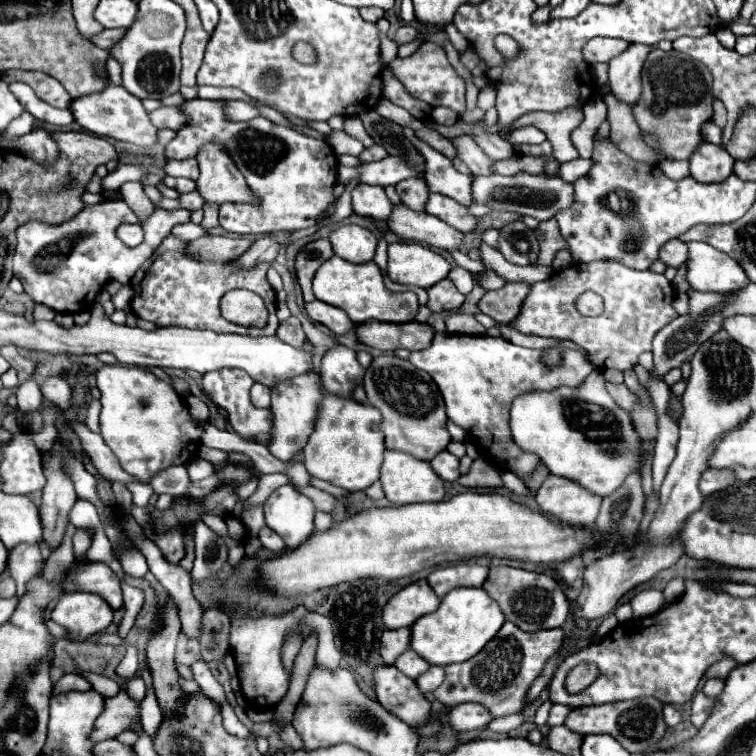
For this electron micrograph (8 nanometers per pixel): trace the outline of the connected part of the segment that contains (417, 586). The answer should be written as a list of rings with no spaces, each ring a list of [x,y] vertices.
[[[420,579],[402,591],[398,591],[384,609],[384,625],[388,629],[410,627],[416,619],[436,611],[440,605],[438,595],[428,587],[426,579]]]

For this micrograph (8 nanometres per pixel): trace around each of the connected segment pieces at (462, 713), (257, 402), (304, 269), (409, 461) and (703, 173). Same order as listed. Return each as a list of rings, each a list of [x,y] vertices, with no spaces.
[[[464,703],[464,705],[456,705],[450,711],[448,719],[456,731],[474,731],[474,729],[488,727],[488,723],[492,721],[492,715],[480,703]]]
[[[254,383],[250,391],[250,401],[254,407],[270,407],[270,387],[264,387],[260,383]]]
[[[328,239],[312,241],[298,253],[298,257],[296,257],[296,275],[298,275],[298,283],[302,287],[306,303],[316,299],[314,293],[312,293],[312,279],[314,279],[316,269],[324,261],[328,261],[332,255],[334,255],[334,251],[332,251],[332,245],[330,245]]]
[[[386,451],[380,467],[380,481],[386,493],[386,499],[394,505],[410,505],[410,503],[428,503],[444,499],[444,481],[432,471],[428,461],[416,459],[414,455],[402,451]]]
[[[704,141],[690,157],[690,175],[700,183],[718,183],[728,179],[732,165],[734,159],[724,147]]]

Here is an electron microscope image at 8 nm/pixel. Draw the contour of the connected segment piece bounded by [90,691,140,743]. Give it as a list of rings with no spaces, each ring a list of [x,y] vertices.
[[[120,691],[116,697],[104,701],[104,711],[94,721],[90,739],[94,743],[112,739],[118,733],[126,731],[134,721],[140,721],[140,703],[132,701],[124,691]]]

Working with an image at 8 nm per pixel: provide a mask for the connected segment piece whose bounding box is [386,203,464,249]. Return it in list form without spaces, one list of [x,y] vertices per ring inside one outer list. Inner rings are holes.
[[[404,203],[394,205],[386,223],[400,239],[428,243],[440,249],[458,249],[464,239],[464,235],[448,223],[426,215],[424,211],[414,211]]]

